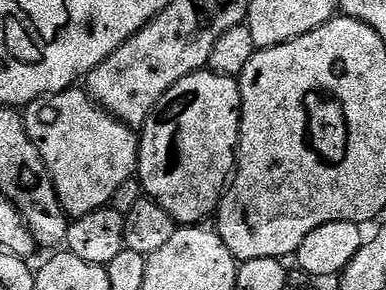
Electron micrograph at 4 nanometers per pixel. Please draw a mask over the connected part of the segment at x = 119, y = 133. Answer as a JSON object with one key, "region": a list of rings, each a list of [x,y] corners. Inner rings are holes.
{"region":[[[72,85],[65,91],[41,95],[25,107],[27,131],[45,161],[59,204],[75,217],[111,201],[119,186],[136,174],[139,161],[136,128],[77,88]]]}

